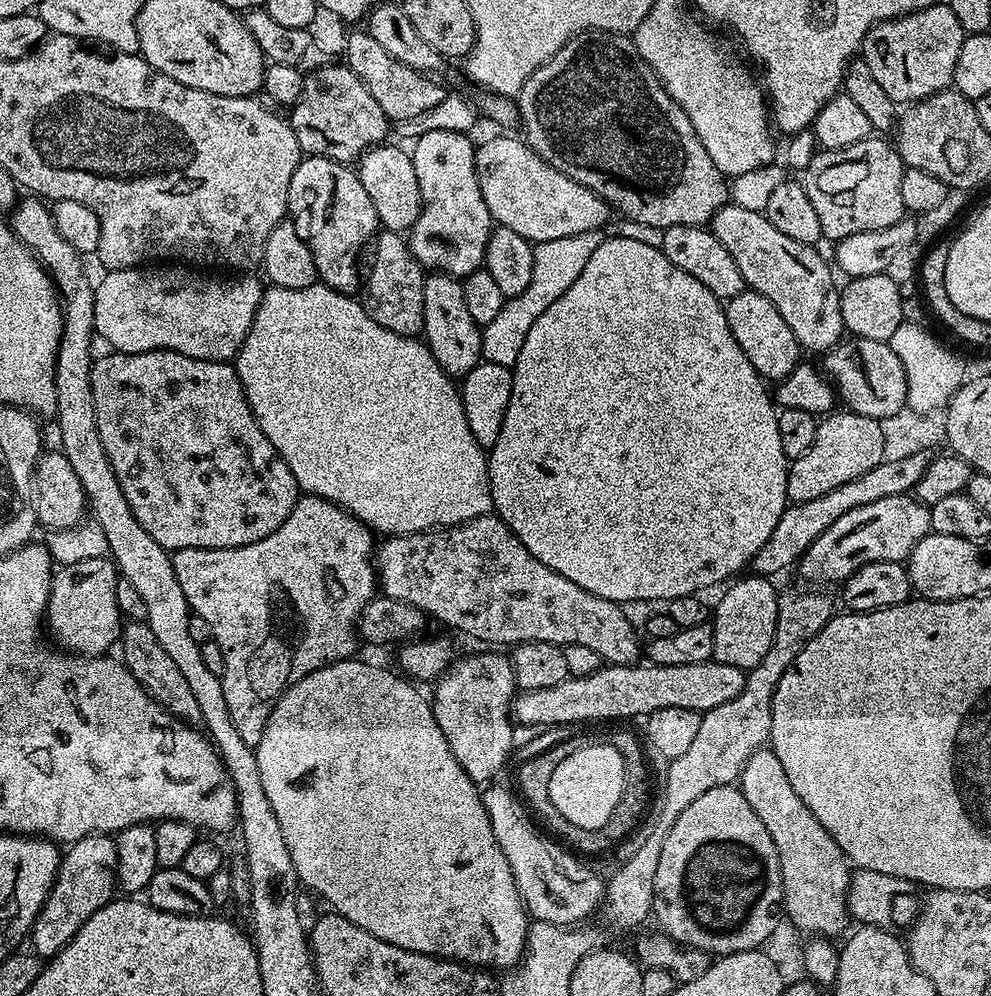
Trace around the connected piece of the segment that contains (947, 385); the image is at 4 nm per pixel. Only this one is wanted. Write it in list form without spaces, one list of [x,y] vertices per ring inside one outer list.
[[[902,323],[887,342],[894,354],[898,354],[902,370],[906,370],[906,408],[910,411],[936,414],[952,399],[960,385],[965,383],[966,375],[964,376],[963,362],[942,341],[935,340],[927,330],[927,327],[919,324]]]

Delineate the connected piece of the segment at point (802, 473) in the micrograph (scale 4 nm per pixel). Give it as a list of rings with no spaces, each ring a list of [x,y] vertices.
[[[847,410],[833,411],[817,423],[810,450],[791,461],[788,470],[789,501],[793,504],[810,502],[846,482],[858,479],[884,460],[884,442],[879,420]]]

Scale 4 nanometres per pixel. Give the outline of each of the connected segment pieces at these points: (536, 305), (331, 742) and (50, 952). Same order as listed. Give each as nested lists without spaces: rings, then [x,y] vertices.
[[[599,231],[570,234],[568,238],[554,238],[550,242],[542,242],[533,247],[534,274],[530,286],[522,290],[522,294],[505,299],[501,312],[494,318],[494,322],[483,325],[482,338],[483,359],[498,362],[498,366],[513,368],[518,362],[518,354],[522,354],[522,342],[526,342],[526,334],[530,334],[530,326],[538,322],[538,317],[547,310],[570,286],[574,286],[578,274],[582,274],[586,262],[598,250],[602,239]]]
[[[360,658],[339,660],[291,684],[277,699],[254,751],[266,798],[270,798],[274,814],[278,814],[278,826],[282,826],[290,858],[294,858],[294,870],[300,876],[301,885],[305,889],[313,888],[332,907],[329,909],[335,915],[344,916],[354,922],[354,926],[362,926],[362,930],[374,934],[374,938],[390,942],[390,946],[402,946],[402,950],[414,950],[418,954],[455,960],[457,964],[479,966],[484,970],[511,970],[520,963],[528,944],[530,917],[514,882],[512,868],[506,862],[506,854],[502,854],[492,833],[488,807],[484,804],[482,792],[476,789],[479,788],[477,781],[471,780],[466,770],[458,766],[458,758],[454,758],[434,718],[429,697],[416,692],[417,685],[411,679],[393,672],[376,664],[363,664]]]
[[[97,834],[76,840],[61,855],[48,900],[32,924],[31,951],[41,958],[57,956],[70,942],[70,938],[82,930],[82,922],[86,922],[86,918],[102,910],[102,906],[114,899],[117,888],[115,839],[108,834]]]

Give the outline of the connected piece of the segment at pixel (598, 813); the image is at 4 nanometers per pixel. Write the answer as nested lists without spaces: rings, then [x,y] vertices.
[[[611,742],[588,744],[585,748],[576,746],[554,769],[550,778],[550,802],[558,806],[558,814],[562,814],[562,818],[591,834],[606,826],[610,814],[614,814],[614,806],[618,806],[618,798],[622,798],[623,789],[622,754],[618,754]]]

